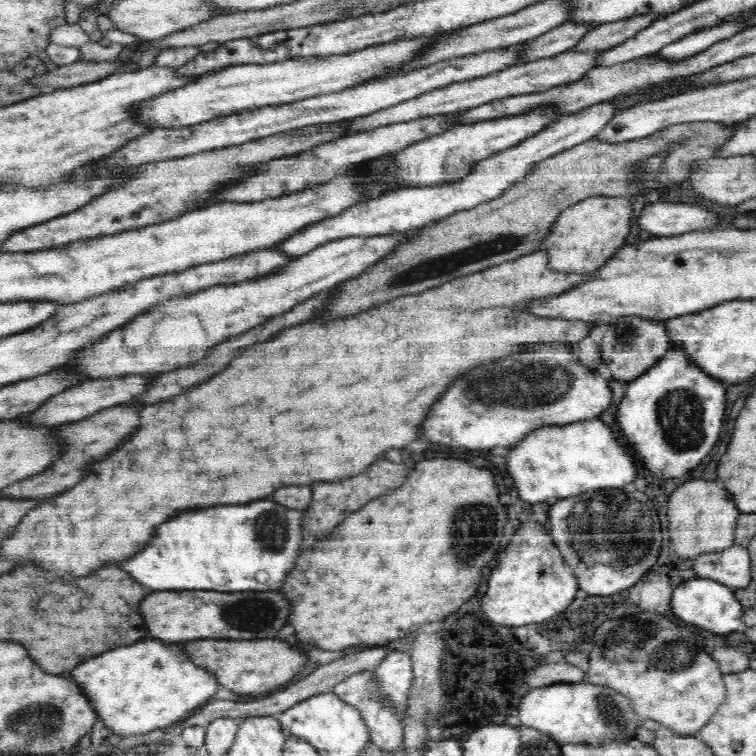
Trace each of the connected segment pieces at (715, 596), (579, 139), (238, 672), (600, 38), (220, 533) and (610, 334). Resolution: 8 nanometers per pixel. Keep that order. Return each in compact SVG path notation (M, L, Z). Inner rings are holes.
M688 580L684 584L680 584L674 594L672 594L672 612L674 616L678 616L684 622L702 626L702 630L710 630L714 634L722 634L725 636L736 630L746 630L748 627L743 621L743 608L741 602L735 597L734 590L720 582L714 580Z
M604 101L578 112L564 115L544 128L544 131L524 140L524 143L493 155L490 159L480 161L463 180L432 187L404 188L404 190L398 190L392 194L384 194L378 200L368 200L368 203L356 204L356 207L342 212L339 216L312 224L304 228L304 231L296 232L294 236L284 240L284 243L274 244L271 248L300 257L328 241L354 235L387 235L388 233L416 229L440 218L450 217L456 212L475 208L478 204L502 196L505 190L527 176L536 162L551 158L560 152L582 144L582 142L594 139L594 136L597 136L616 114L619 114L616 105L610 101Z
M196 640L188 642L184 646L184 652L196 666L214 672L214 676L218 676L216 680L224 688L248 698L272 690L276 686L280 687L280 684L286 685L308 665L304 654L278 640Z
M644 13L643 15L631 16L624 20L602 23L600 26L596 26L594 30L590 30L570 51L606 50L614 45L626 42L638 32L643 31L644 28L651 26L652 22L665 18L667 15L662 15L662 13Z
M270 500L250 504L234 504L232 508L208 508L190 512L160 524L148 546L126 560L122 568L132 574L142 586L152 590L276 590L284 576L294 568L294 558L302 542L302 512L286 510Z
M624 316L608 328L606 336L602 338L602 360L612 370L612 379L632 383L632 380L643 376L654 367L672 348L671 340L662 321L642 318L640 316ZM618 332L628 332L626 336Z

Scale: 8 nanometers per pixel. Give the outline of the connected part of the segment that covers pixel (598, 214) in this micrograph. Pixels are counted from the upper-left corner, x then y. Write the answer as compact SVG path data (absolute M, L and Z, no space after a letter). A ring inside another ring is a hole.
M591 196L564 210L542 244L542 250L548 252L549 268L565 273L594 273L608 263L630 234L632 204L618 204L618 199L618 196Z

